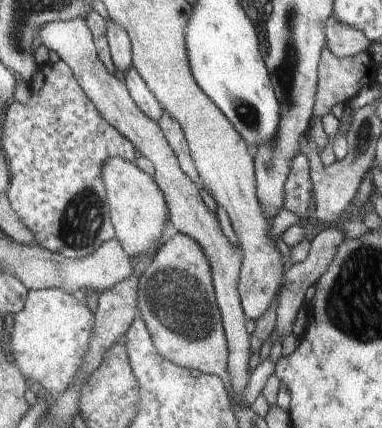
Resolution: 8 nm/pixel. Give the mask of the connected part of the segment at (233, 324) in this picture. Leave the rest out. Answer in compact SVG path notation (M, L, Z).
M86 19L73 21L56 21L44 24L43 30L37 34L40 36L42 44L59 54L62 61L71 66L81 82L81 86L93 98L93 102L100 110L103 117L114 127L124 133L131 140L142 155L153 160L157 168L156 180L165 192L169 206L171 206L171 223L173 231L185 233L197 240L205 249L205 254L212 264L214 283L222 314L226 333L228 334L230 347L231 378L233 378L233 401L245 407L243 402L243 392L247 390L249 382L253 377L251 373L251 356L253 346L251 344L252 335L247 330L248 314L245 311L240 292L243 260L245 252L240 244L235 246L227 234L223 232L223 226L219 222L217 212L213 211L205 203L200 187L184 172L181 162L177 158L173 146L169 143L159 123L145 114L141 106L133 99L132 92L128 85L115 74L113 74L104 61L100 58L100 53L96 44L96 38L87 24Z

